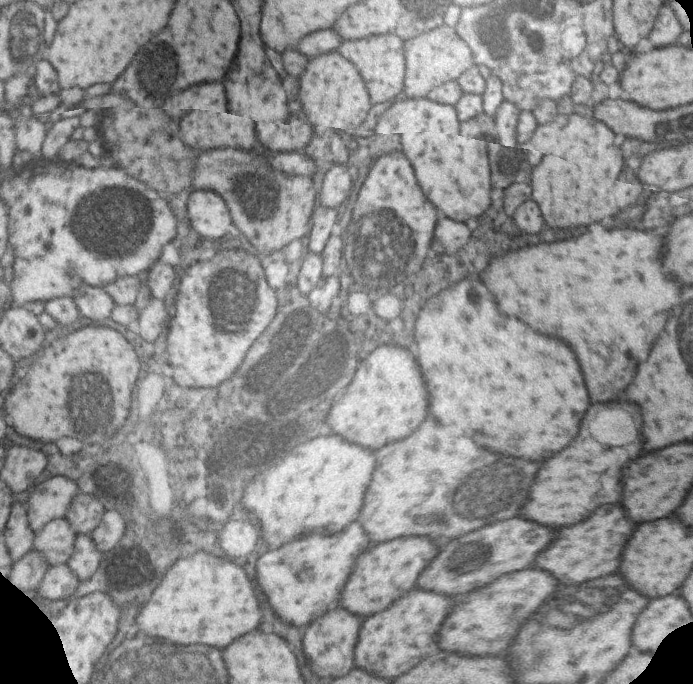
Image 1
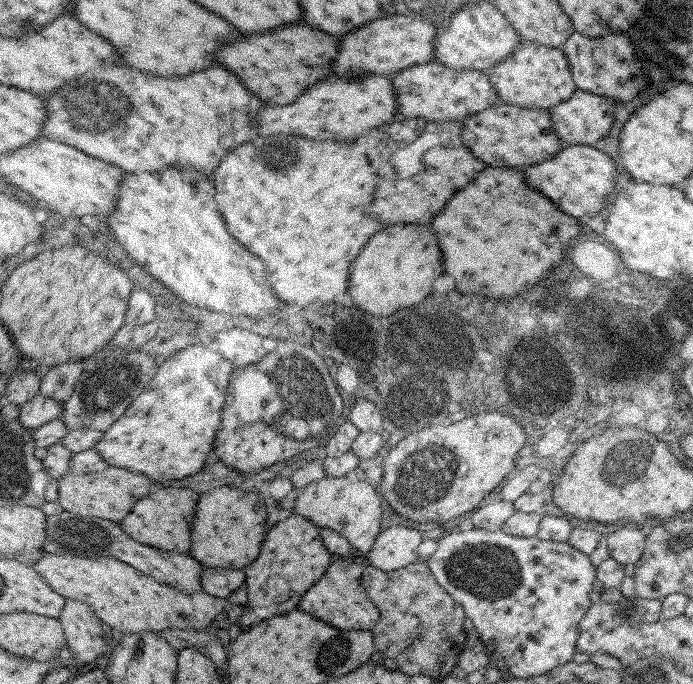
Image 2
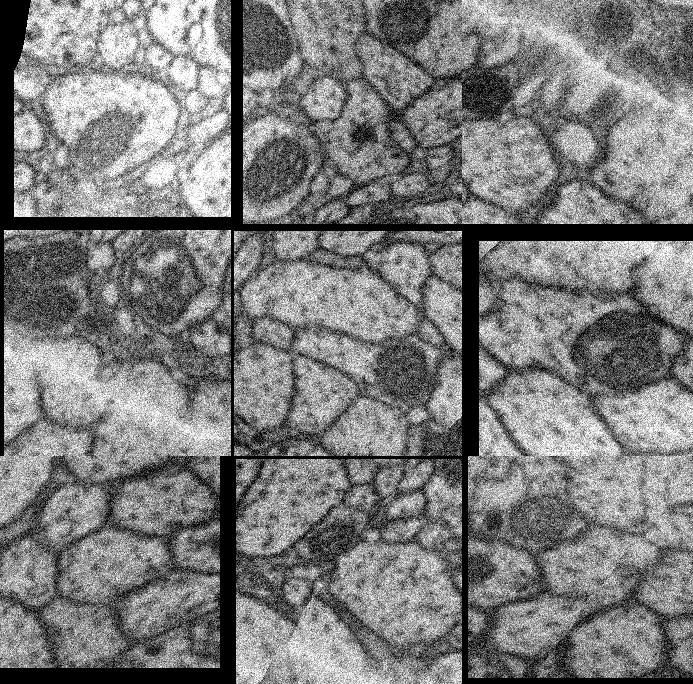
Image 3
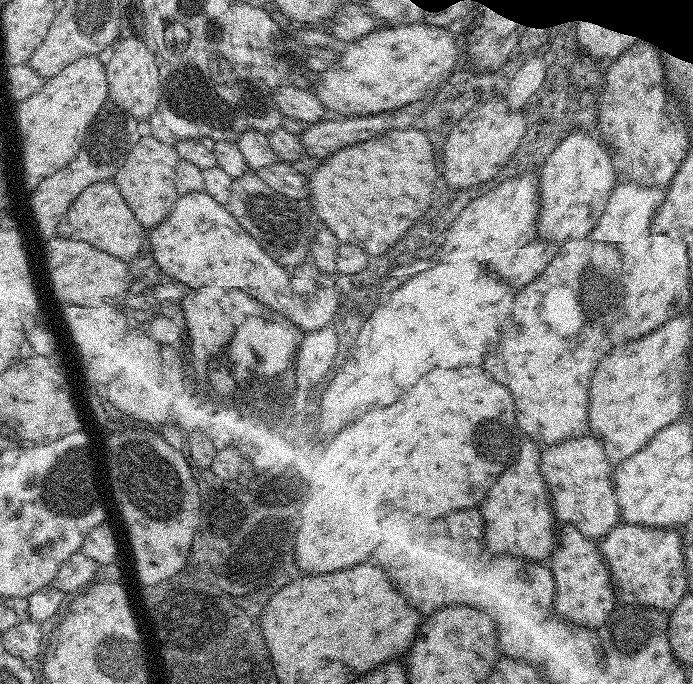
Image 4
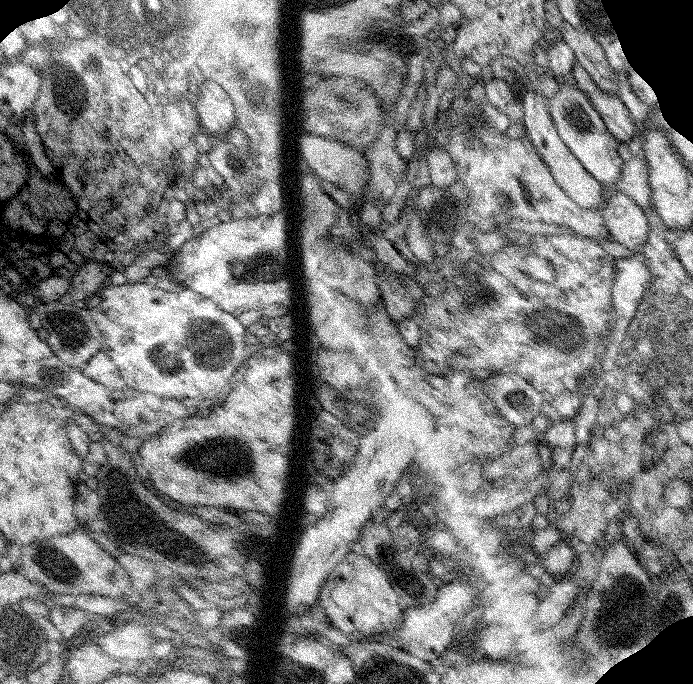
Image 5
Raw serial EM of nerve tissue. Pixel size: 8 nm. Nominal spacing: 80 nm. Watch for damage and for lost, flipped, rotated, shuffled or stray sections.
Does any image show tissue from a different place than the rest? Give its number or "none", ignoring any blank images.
5

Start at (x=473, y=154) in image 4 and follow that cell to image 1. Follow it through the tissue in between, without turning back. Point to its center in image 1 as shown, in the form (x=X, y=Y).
(x=674, y=169)

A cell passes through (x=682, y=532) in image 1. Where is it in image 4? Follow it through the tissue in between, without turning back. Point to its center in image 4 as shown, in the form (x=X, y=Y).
(x=645, y=562)

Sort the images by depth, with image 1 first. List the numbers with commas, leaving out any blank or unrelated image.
1, 3, 2, 4

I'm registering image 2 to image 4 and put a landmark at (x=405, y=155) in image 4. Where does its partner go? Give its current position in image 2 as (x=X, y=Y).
(x=25, y=290)

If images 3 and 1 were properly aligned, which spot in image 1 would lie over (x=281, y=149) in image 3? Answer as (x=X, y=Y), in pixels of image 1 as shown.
(x=219, y=282)

